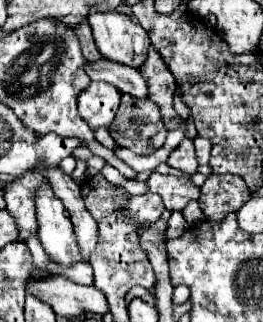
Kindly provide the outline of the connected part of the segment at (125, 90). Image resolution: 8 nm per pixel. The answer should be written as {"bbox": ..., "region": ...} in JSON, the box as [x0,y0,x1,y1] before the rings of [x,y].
{"bbox":[86,60,148,98],"region":[[[100,60],[100,62],[88,62],[86,74],[90,80],[104,80],[108,84],[114,84],[122,94],[130,94],[134,98],[148,98],[148,86],[142,74],[130,66]]]}

